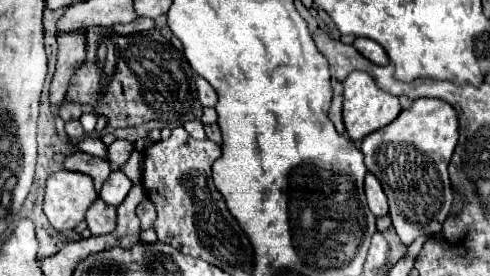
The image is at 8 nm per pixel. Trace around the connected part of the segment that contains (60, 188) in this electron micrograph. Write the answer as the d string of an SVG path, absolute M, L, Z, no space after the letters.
M59 170L45 182L43 212L55 230L65 232L85 220L85 212L95 200L97 192L87 174Z

